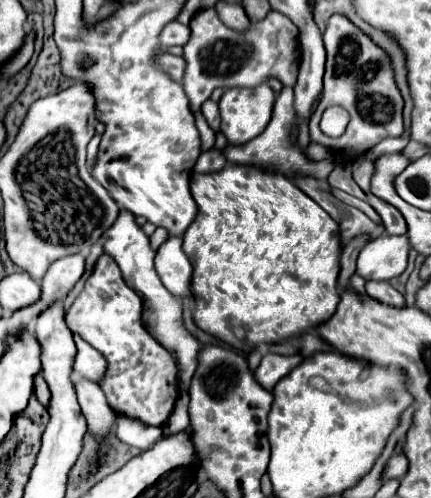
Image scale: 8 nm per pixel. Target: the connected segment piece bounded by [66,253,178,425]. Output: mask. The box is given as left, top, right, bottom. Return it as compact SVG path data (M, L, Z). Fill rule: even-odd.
M102 255L88 277L84 291L66 311L66 325L102 353L108 367L100 387L108 405L124 417L144 425L164 425L178 397L176 363L142 325L142 299L124 283L116 261Z

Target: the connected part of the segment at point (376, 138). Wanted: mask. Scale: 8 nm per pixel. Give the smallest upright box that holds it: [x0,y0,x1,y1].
[310,15,404,153]

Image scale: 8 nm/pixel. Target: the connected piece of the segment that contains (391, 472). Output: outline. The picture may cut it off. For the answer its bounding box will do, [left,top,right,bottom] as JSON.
[382,453,408,481]

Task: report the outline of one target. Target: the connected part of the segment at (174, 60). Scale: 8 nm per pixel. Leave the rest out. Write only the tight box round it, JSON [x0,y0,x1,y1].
[160,51,186,81]

